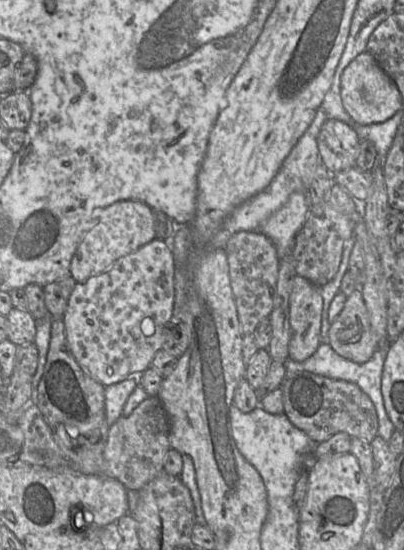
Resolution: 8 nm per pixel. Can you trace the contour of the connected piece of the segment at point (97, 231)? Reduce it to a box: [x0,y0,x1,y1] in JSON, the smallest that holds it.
[70,201,156,283]

